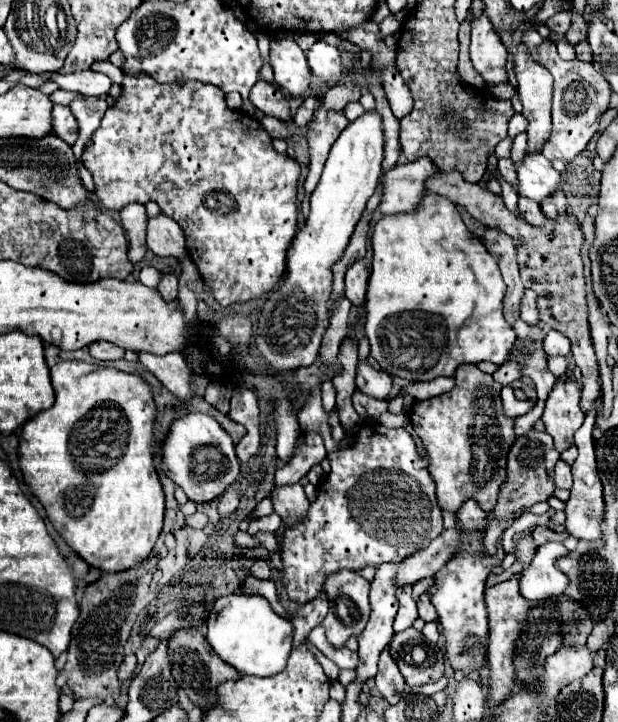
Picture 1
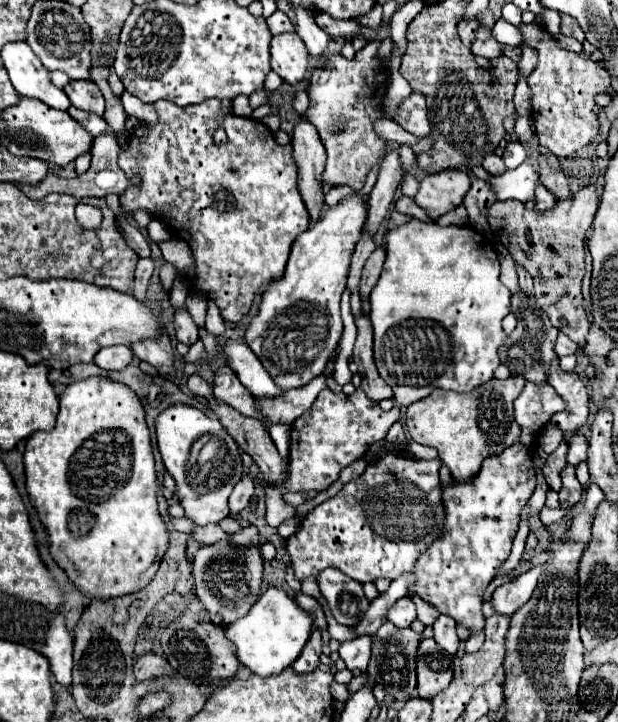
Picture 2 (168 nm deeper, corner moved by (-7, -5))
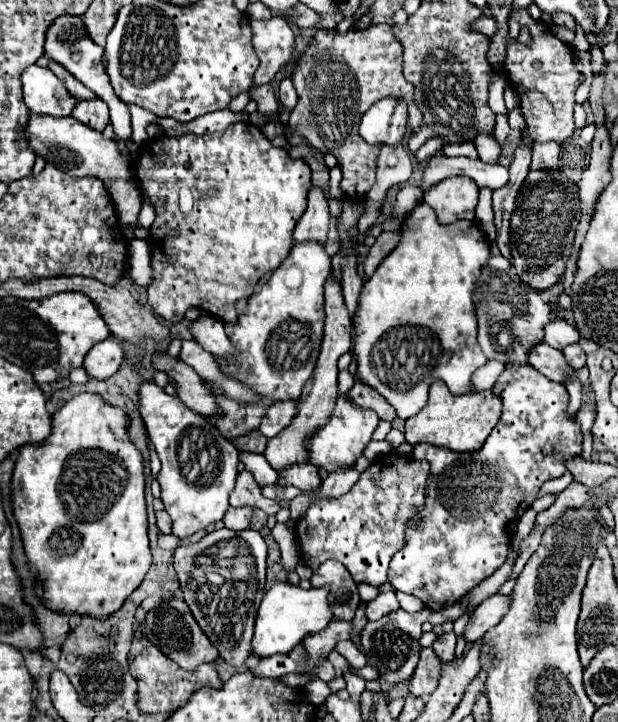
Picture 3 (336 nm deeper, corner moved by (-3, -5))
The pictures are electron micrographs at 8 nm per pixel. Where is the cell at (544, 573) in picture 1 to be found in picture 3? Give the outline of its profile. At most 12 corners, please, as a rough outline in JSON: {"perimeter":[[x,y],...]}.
{"perimeter":[[495,593],[481,601],[463,633],[473,643],[509,611],[511,597]]}

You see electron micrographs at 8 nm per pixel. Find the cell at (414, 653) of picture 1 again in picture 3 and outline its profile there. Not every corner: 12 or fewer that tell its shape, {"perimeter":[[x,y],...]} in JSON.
{"perimeter":[[431,647],[421,649],[409,681],[415,697],[427,697],[441,677],[441,659]]}

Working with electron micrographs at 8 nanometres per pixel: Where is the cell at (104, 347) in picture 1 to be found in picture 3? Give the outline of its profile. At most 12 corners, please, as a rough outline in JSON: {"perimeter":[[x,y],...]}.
{"perimeter":[[115,337],[97,343],[83,367],[91,377],[111,377],[123,361]]}

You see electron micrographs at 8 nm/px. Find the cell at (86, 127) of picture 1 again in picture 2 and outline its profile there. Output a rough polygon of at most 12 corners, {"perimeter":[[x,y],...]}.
{"perimeter":[[93,81],[63,91],[77,109],[103,115],[105,99]]}

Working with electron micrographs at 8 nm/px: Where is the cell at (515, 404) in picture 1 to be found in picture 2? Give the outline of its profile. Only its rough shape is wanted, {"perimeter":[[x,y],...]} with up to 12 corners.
{"perimeter":[[515,399],[521,437],[441,489],[443,535],[407,597],[483,631],[483,593],[535,491],[541,429],[565,401]]}

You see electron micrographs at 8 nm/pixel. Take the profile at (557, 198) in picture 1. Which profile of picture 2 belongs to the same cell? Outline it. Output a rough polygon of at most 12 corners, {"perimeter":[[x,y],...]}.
{"perimeter":[[539,155],[539,179],[557,195],[571,195],[561,167],[549,163],[549,155]]}

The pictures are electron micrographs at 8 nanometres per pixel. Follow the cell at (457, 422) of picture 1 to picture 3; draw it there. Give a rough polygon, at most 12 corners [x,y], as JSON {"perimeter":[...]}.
{"perimeter":[[443,381],[405,421],[411,445],[479,451],[497,425],[501,397],[449,393]]}

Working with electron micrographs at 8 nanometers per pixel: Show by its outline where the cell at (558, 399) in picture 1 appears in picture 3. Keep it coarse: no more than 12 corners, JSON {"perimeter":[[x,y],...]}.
{"perimeter":[[541,343],[529,365],[547,379],[567,383],[573,367],[563,353]]}

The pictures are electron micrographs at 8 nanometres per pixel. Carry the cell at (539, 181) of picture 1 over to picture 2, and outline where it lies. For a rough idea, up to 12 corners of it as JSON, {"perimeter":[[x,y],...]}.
{"perimeter":[[529,161],[487,183],[499,201],[529,201],[539,179]]}

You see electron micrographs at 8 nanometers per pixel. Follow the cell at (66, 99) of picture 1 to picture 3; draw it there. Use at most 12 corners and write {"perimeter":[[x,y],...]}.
{"perimeter":[[49,69],[21,73],[33,113],[67,117],[77,103]]}

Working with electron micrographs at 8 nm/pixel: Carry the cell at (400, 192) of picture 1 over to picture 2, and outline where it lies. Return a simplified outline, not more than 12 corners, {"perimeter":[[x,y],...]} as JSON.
{"perimeter":[[445,169],[421,181],[415,201],[433,221],[459,207],[471,179]]}

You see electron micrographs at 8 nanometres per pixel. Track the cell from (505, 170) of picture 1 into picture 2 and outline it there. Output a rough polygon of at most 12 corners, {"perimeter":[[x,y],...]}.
{"perimeter":[[517,137],[507,143],[503,161],[517,167],[525,161],[525,149]]}

